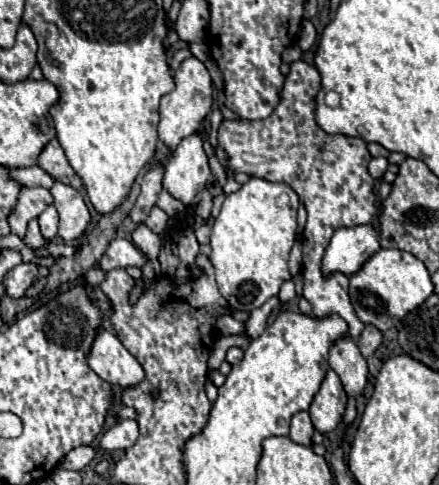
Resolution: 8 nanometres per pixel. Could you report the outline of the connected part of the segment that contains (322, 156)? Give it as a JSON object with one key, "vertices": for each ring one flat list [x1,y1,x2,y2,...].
{"vertices":[[290,64,290,74,282,90,278,108,264,120,224,120,218,128,218,142,230,154,230,166,234,172,246,172,268,182,288,184,304,202,308,222,302,236,302,260,304,260,304,298,312,304,312,316,324,318,338,314,348,324,348,336,358,338,364,324,358,320,348,296,348,278,334,274,324,280,320,260,324,250,338,228,360,226,372,222,378,212,374,178,368,174,370,154,362,138,344,134,326,134,316,122,316,94,320,92,320,72,306,64]]}

